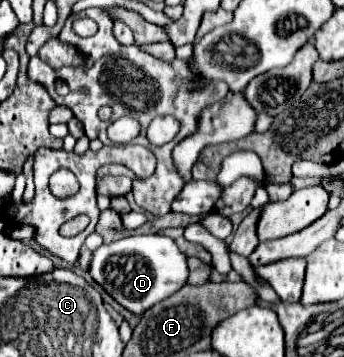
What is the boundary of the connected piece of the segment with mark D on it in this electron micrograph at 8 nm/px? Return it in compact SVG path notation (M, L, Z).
M162 234L130 236L112 244L102 244L94 250L88 272L118 304L134 314L144 314L150 306L180 290L188 278L186 256L172 238Z

